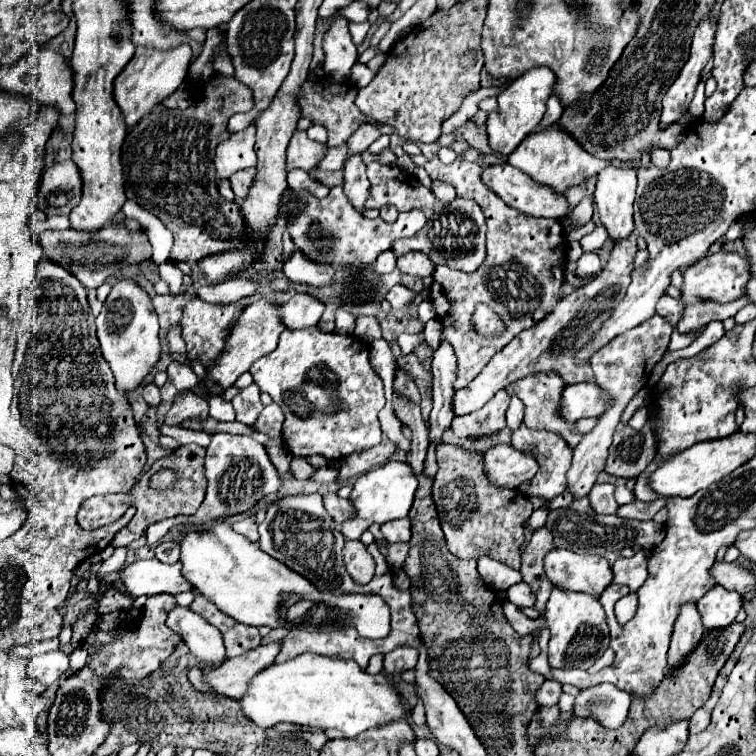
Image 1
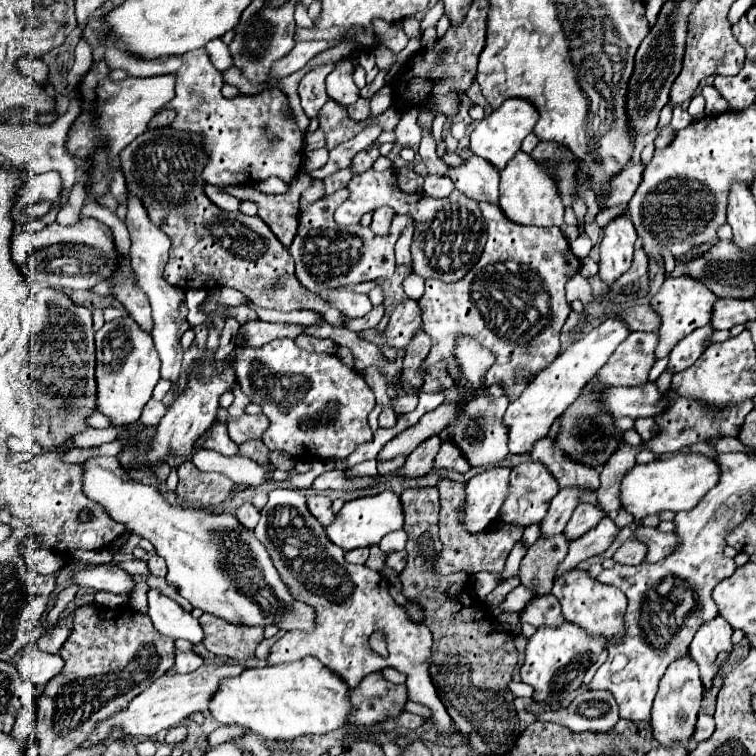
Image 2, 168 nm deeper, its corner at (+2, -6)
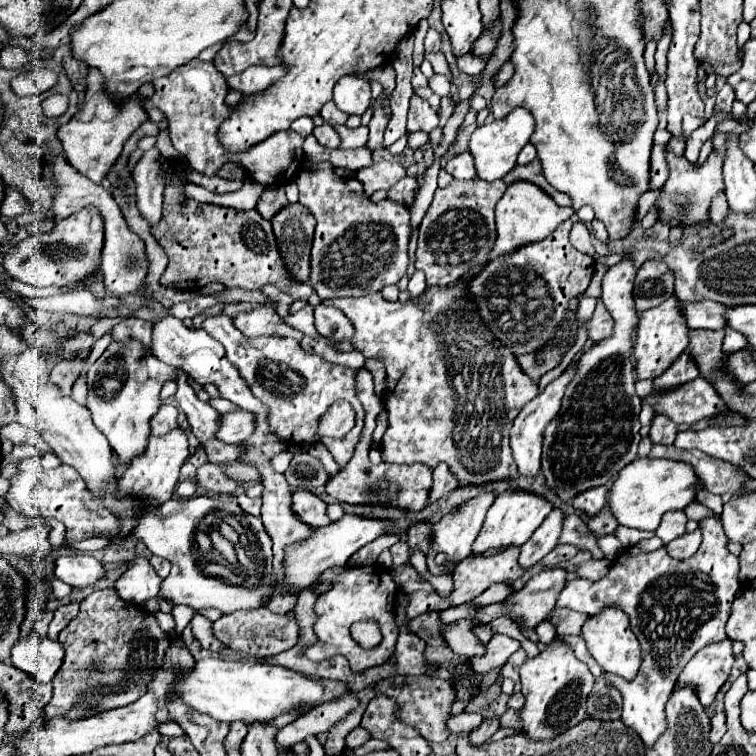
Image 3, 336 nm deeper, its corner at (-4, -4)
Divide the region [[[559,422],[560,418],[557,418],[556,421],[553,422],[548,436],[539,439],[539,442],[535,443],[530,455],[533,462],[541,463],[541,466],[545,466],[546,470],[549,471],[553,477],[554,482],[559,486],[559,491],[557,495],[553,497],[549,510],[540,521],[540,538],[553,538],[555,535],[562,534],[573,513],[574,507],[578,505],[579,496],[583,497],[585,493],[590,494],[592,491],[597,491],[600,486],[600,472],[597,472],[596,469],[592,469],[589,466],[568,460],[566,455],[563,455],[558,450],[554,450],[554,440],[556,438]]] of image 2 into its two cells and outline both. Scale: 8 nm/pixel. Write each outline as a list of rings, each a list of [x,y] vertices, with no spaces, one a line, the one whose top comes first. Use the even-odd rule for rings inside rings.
[[[557,418],[553,422],[553,426],[550,427],[548,436],[539,439],[539,442],[535,443],[530,455],[532,461],[545,466],[553,477],[554,482],[558,484],[559,490],[577,487],[587,494],[597,491],[600,486],[600,472],[589,466],[568,460],[566,455],[554,450],[554,440],[559,422],[560,418]]]
[[[577,487],[559,490],[553,497],[545,517],[540,521],[540,538],[553,538],[562,534],[574,507],[578,505],[579,496],[583,497],[583,495],[585,491]]]

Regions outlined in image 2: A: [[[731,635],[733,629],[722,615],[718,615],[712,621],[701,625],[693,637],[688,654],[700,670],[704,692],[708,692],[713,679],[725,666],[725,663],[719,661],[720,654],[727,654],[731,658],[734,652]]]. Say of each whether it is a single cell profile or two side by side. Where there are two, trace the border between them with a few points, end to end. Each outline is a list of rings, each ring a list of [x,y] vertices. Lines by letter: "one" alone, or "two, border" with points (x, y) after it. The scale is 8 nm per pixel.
A: one

